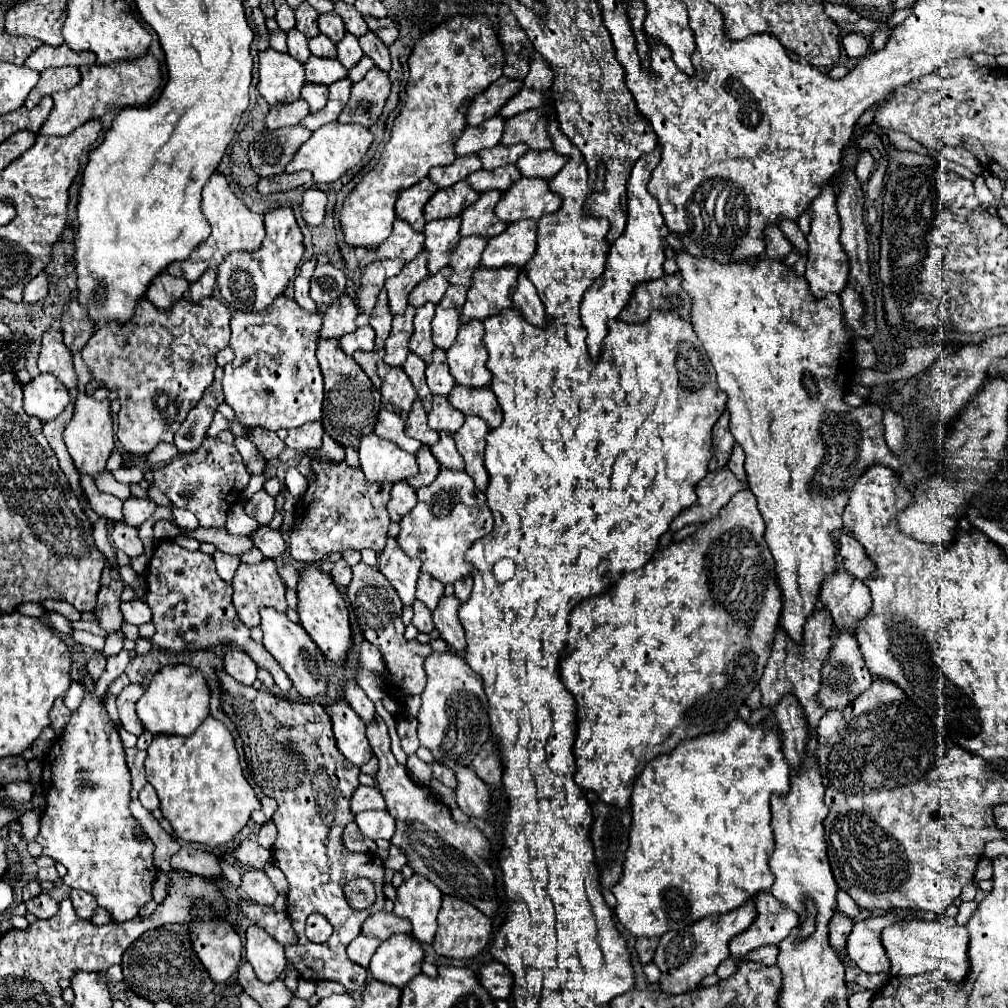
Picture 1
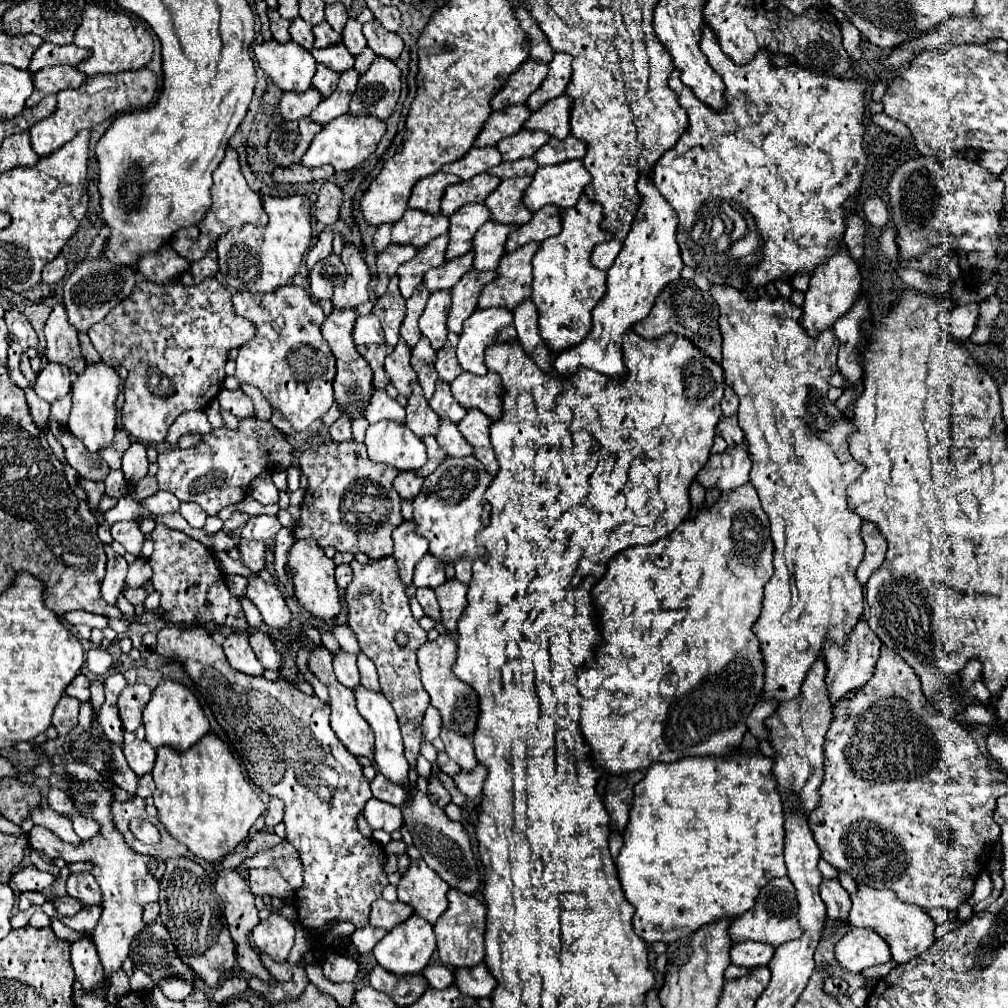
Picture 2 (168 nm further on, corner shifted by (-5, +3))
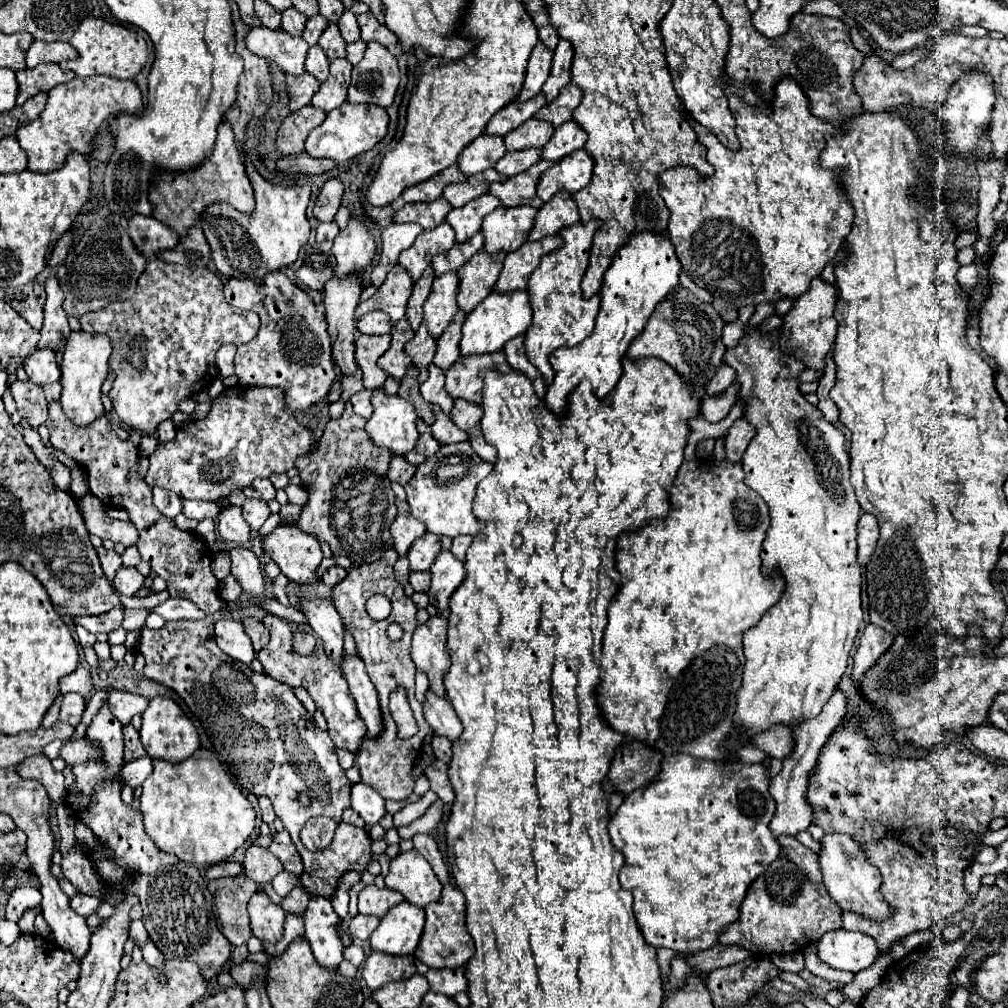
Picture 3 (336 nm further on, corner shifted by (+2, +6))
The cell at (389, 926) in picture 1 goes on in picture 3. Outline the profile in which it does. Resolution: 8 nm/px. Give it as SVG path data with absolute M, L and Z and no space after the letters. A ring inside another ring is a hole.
M368 885L358 895L358 911L362 915L374 915L382 919L392 907L402 903L404 897L392 889L378 889L376 885Z

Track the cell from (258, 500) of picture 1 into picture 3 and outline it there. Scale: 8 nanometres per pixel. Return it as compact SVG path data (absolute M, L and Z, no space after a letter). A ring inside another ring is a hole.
M258 477L256 481L252 481L252 485L244 487L242 491L244 491L244 495L248 495L250 499L260 499L260 501L270 501L270 499L276 497L274 485L270 483L270 479L264 479L264 477Z

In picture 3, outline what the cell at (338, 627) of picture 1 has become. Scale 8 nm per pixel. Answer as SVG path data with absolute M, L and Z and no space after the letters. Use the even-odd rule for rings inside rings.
M278 525L264 539L264 551L290 581L300 585L318 583L316 571L322 561L320 541L296 525Z

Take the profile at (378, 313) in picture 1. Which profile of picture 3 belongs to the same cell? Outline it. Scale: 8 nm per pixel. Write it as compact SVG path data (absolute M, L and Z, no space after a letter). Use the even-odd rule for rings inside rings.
M396 265L388 273L386 281L378 287L374 297L370 297L368 301L364 301L356 307L356 317L364 315L368 311L384 311L384 313L388 313L388 317L394 325L396 321L400 321L404 317L406 301L408 301L410 293L412 293L412 279L400 265Z

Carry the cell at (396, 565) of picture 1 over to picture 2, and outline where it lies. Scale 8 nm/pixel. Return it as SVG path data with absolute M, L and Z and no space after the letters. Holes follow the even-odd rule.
M403 520L401 526L393 530L393 542L395 542L393 556L397 558L399 576L405 584L411 584L415 564L419 562L419 558L423 558L425 552L429 552L427 538L417 534L413 520Z

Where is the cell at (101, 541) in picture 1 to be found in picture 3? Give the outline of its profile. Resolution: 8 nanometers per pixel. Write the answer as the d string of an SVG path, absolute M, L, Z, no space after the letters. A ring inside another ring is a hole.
M98 547L98 557L100 557L100 563L102 563L102 569L104 569L104 575L106 577L114 577L116 571L122 567L122 561L120 561L120 555L116 551L108 551L106 547Z

